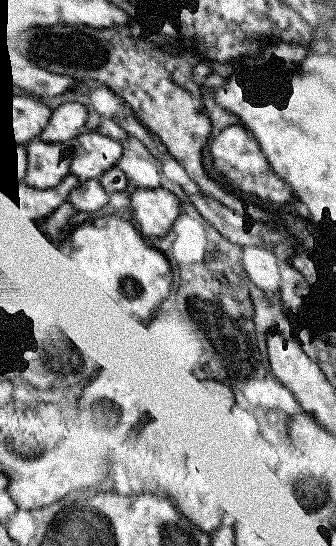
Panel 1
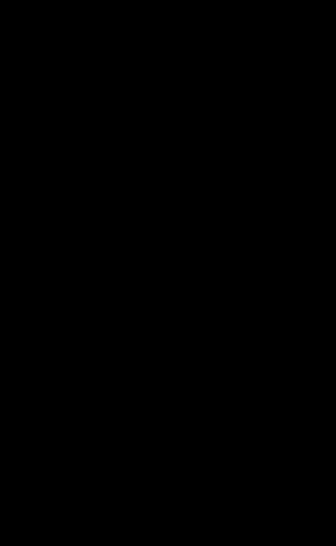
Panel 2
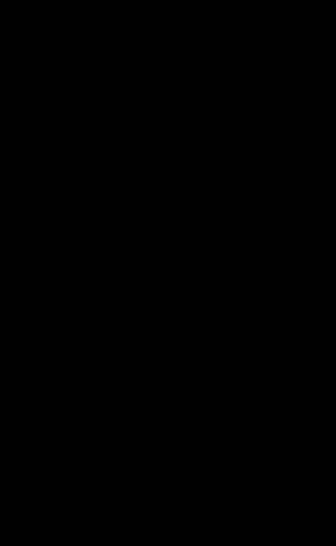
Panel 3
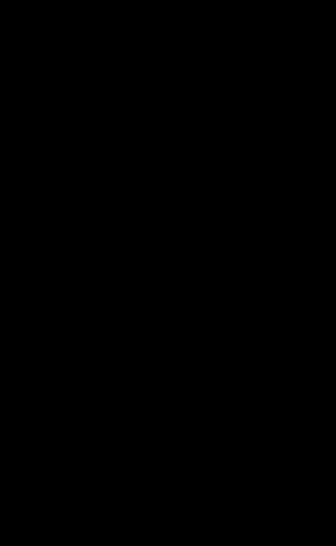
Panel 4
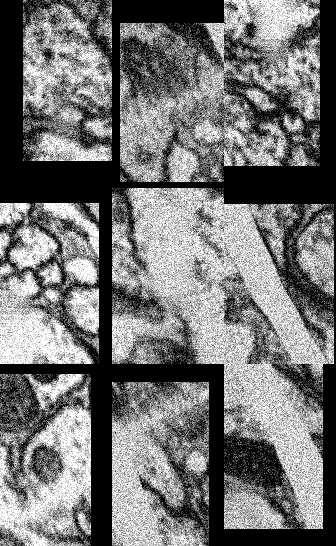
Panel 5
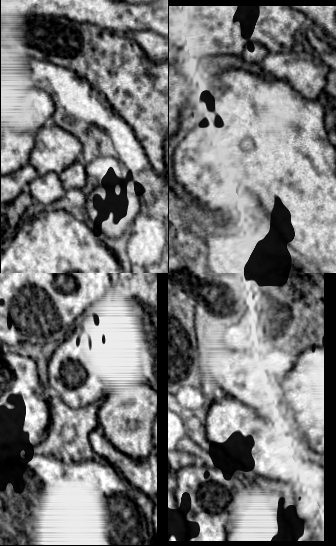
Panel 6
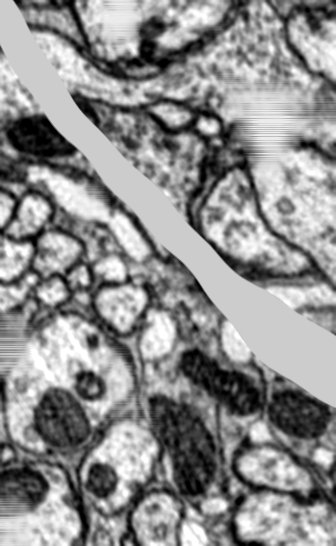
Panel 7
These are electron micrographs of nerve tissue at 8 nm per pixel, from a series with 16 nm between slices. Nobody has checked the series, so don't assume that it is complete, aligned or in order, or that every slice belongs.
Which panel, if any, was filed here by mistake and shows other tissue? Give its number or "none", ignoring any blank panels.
none

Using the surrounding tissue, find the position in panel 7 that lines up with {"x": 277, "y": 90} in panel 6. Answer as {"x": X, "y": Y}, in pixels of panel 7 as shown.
{"x": 306, "y": 152}

